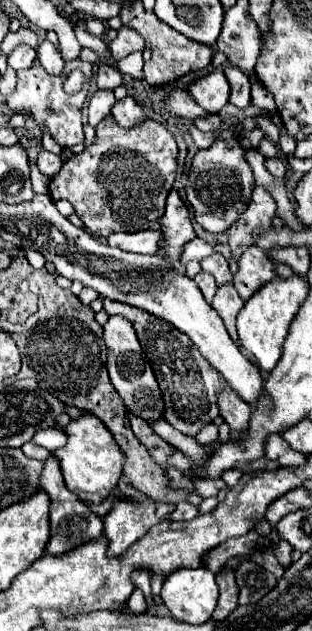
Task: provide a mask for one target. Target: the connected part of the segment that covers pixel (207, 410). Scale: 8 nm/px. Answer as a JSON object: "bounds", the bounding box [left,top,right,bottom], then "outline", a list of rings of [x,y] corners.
{"bounds":[103,299,225,437],"outline":[[[103,299],[103,309],[109,315],[123,315],[135,325],[141,347],[143,347],[145,355],[149,357],[149,363],[151,363],[157,383],[161,387],[163,401],[165,401],[163,419],[169,425],[173,425],[183,435],[195,437],[203,425],[207,425],[215,417],[221,417],[217,399],[219,399],[219,391],[223,391],[223,387],[225,387],[225,381],[219,379],[219,373],[197,351],[197,347],[191,343],[191,339],[185,333],[181,333],[171,323],[167,323],[143,309],[129,307],[127,303],[115,303],[111,299]]]}

